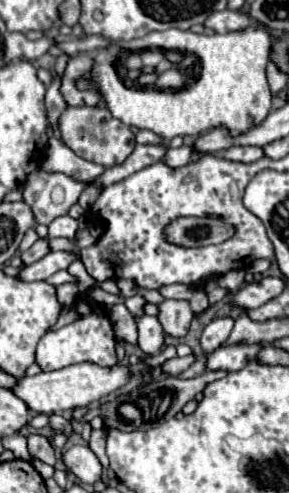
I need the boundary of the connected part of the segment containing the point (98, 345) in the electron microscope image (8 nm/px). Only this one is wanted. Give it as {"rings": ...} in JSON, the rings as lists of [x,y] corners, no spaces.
{"rings":[[[77,298],[75,310],[79,318],[55,332],[47,332],[37,346],[37,364],[41,370],[59,370],[63,366],[79,364],[79,362],[93,362],[103,368],[111,368],[117,364],[117,354],[115,354],[115,332],[113,332],[113,322],[105,308],[99,304],[87,302],[85,298]]]}

